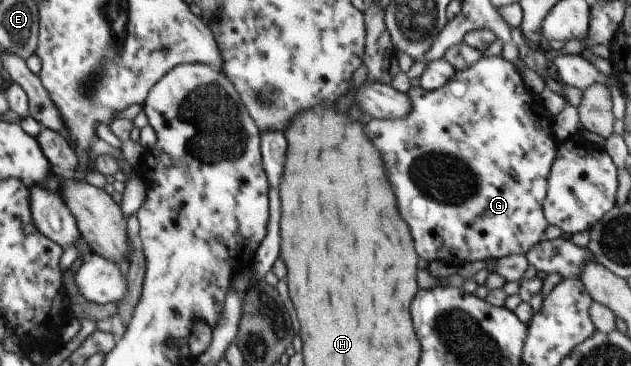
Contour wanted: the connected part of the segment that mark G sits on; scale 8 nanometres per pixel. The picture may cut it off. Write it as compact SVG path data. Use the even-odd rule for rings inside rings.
M501 56L480 57L469 68L455 71L447 85L434 91L423 87L409 87L405 93L412 102L410 114L402 119L371 120L369 122L369 138L377 142L377 150L385 154L385 166L389 166L389 182L393 182L393 190L397 190L397 202L401 202L401 214L405 214L405 222L413 226L413 238L417 238L417 254L425 262L439 261L458 266L466 262L491 261L509 255L525 255L528 250L544 240L545 227L548 224L542 202L546 197L547 178L555 161L555 142L549 130L547 120L543 120L541 102L535 100L533 93L521 82L515 65Z

